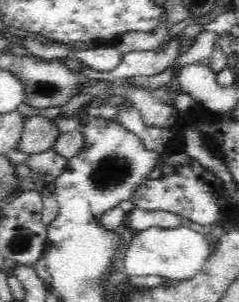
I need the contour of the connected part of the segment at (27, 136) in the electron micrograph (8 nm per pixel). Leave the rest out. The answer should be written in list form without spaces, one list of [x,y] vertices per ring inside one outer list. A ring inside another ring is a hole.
[[[31,116],[24,122],[17,148],[25,154],[37,154],[51,149],[60,134],[54,120]]]

